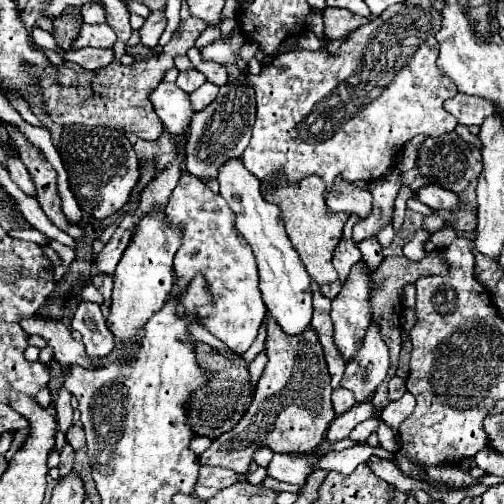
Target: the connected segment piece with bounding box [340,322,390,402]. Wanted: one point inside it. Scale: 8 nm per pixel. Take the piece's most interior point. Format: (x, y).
(368, 368)

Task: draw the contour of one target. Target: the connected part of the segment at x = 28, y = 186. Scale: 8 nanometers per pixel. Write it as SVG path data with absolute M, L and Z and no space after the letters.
M12 156L10 158L10 162L8 162L8 172L10 172L10 178L22 188L22 192L26 194L26 196L36 196L36 186L34 186L34 182L32 182L32 178L30 178L30 172L26 170L26 166L16 158L16 156Z

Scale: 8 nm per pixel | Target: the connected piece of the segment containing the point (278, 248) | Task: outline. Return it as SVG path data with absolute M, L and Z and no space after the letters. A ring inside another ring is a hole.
M232 158L218 168L220 196L228 202L228 206L236 214L236 228L248 240L254 250L258 272L260 272L260 292L268 312L276 318L286 334L302 334L312 320L312 290L310 290L310 274L306 266L298 258L298 252L292 248L280 218L278 206L266 202L260 192L260 180L250 174L240 158Z

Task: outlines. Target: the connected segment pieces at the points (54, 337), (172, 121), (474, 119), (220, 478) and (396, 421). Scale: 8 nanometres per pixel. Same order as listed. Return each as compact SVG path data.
M28 318L20 326L26 334L40 334L50 348L54 348L54 358L60 362L66 372L70 364L76 364L76 358L84 358L84 344L70 336L70 330L62 322L52 322L46 318Z
M162 82L150 94L150 100L152 100L154 110L156 110L158 118L162 120L166 132L170 132L174 136L186 134L194 108L190 106L188 94L184 90L180 90L176 84Z
M456 94L454 98L444 102L446 112L450 112L460 124L472 126L472 124L482 124L486 116L494 114L494 106L478 96L470 96L470 94Z
M200 466L200 476L196 482L196 490L194 496L200 498L202 502L206 502L208 498L212 498L216 492L234 484L236 472L234 470L226 470L226 468L208 468L208 466Z
M406 392L398 402L390 402L390 404L388 404L388 406L382 410L380 418L382 418L392 430L398 430L398 428L400 428L400 422L406 420L406 418L414 412L414 406L416 406L414 396L412 396L410 392Z

